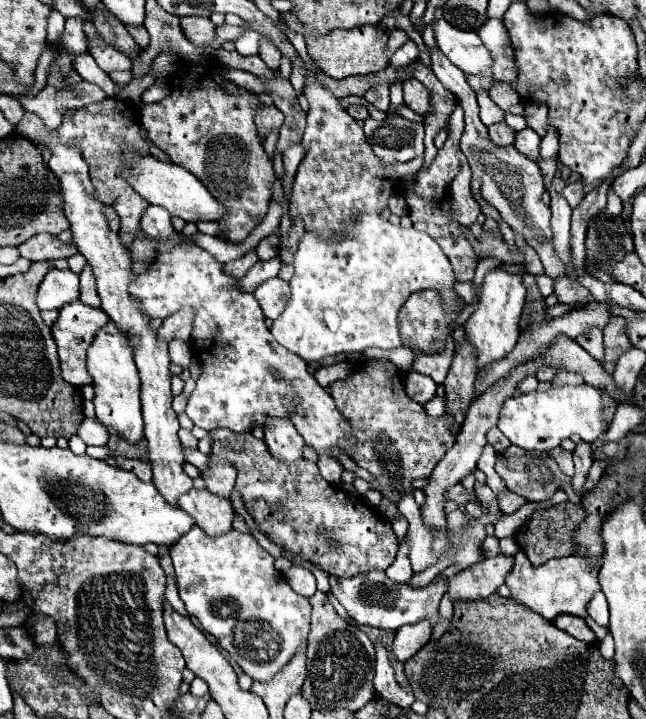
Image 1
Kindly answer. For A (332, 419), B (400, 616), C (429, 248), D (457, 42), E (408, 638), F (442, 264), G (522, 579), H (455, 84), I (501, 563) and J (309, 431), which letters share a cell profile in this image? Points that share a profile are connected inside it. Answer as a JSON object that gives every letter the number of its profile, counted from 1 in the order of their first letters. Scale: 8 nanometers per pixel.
{"A":1,"B":2,"C":3,"D":4,"E":5,"F":3,"G":6,"H":7,"I":8,"J":1}

